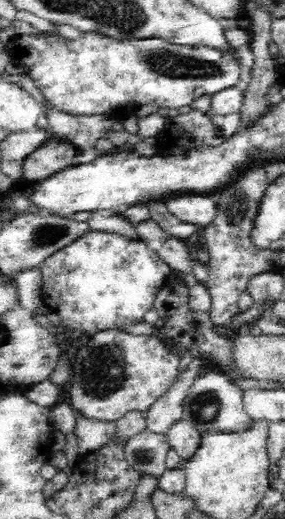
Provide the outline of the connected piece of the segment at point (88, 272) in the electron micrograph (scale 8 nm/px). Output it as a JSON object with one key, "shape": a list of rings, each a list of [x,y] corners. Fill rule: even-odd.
{"shape":[[[93,230],[54,252],[39,267],[43,279],[43,305],[50,313],[62,317],[62,326],[80,330],[88,336],[144,322],[144,314],[153,309],[158,290],[172,272],[140,239]]]}

